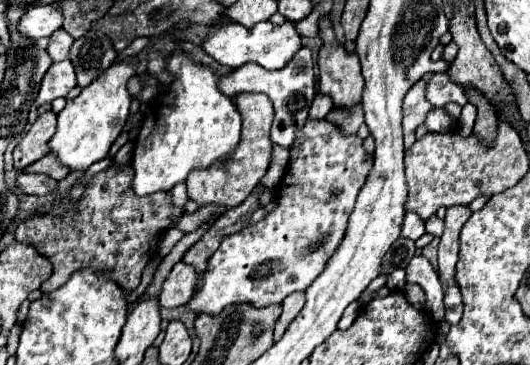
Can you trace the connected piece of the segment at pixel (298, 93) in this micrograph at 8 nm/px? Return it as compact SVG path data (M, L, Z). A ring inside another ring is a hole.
M302 47L296 53L296 57L284 69L278 69L278 71L266 71L264 67L258 67L256 63L242 65L234 73L222 77L218 87L222 87L222 93L230 95L230 97L234 97L238 93L266 93L274 105L274 123L270 129L270 139L274 145L282 145L288 149L292 145L294 133L306 123L310 103L316 95L316 77L314 77L312 53L308 47Z

